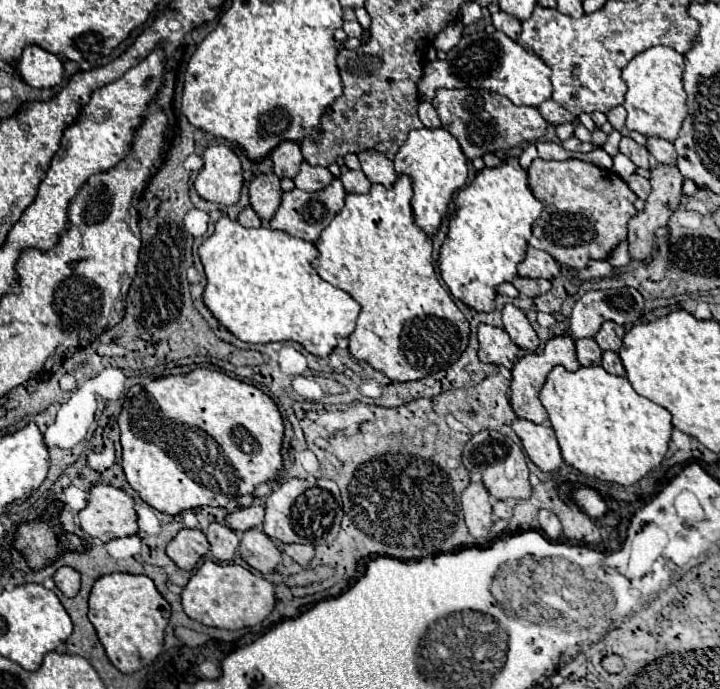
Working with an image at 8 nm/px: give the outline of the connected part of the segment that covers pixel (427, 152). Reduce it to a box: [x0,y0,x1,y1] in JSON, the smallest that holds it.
[394,129,468,235]

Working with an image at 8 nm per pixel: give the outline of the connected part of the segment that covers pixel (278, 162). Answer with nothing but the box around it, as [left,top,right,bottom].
[272,141,304,179]

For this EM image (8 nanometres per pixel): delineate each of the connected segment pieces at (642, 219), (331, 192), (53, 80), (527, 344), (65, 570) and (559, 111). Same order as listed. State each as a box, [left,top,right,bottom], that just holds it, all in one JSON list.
[[628,165,682,261],[268,179,346,243],[18,45,64,89],[502,303,540,351],[54,567,80,597],[540,99,574,125]]

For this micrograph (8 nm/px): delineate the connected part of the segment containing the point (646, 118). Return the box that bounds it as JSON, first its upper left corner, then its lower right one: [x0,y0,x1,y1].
[622,45,688,143]

